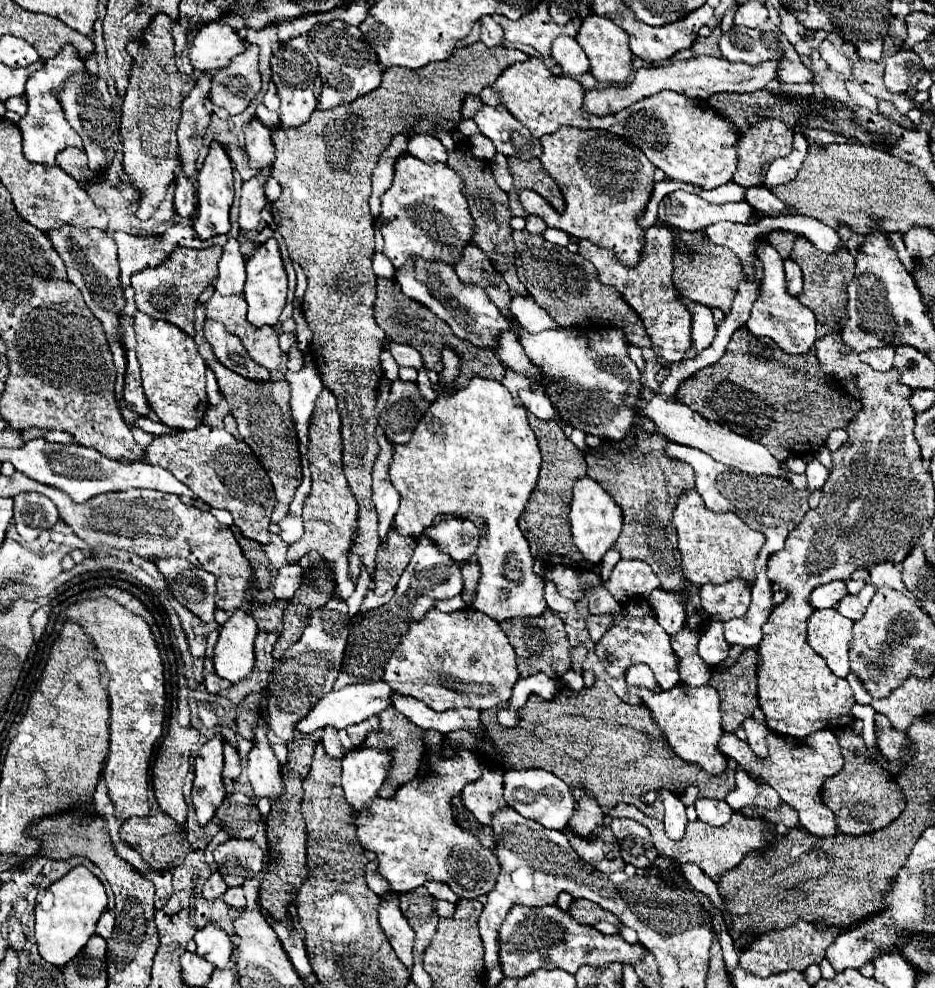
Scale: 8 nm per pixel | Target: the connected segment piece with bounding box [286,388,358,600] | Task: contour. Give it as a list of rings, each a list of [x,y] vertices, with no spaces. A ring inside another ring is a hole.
[[[324,388],[320,396],[316,398],[316,406],[310,418],[308,428],[308,460],[310,460],[310,472],[312,472],[312,488],[310,496],[304,502],[304,536],[288,546],[286,560],[290,564],[296,564],[302,556],[308,552],[318,552],[328,564],[336,570],[336,594],[340,600],[346,600],[354,592],[354,582],[348,576],[348,556],[346,550],[350,550],[350,544],[354,540],[354,526],[358,520],[358,508],[356,500],[348,490],[344,470],[342,470],[342,440],[340,440],[340,414],[336,406],[336,396]]]

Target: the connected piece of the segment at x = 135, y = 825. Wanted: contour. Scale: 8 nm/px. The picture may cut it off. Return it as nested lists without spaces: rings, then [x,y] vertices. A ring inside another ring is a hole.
[[[149,781],[149,794],[148,799],[150,801],[150,814],[146,818],[130,818],[122,824],[120,828],[120,838],[130,844],[136,852],[140,852],[142,860],[152,868],[152,870],[170,870],[174,866],[180,866],[190,850],[188,846],[188,840],[186,840],[186,832],[184,828],[178,828],[178,824],[174,824],[174,820],[170,820],[170,816],[166,816],[158,804],[156,804],[156,798],[154,796],[154,790],[152,782]]]

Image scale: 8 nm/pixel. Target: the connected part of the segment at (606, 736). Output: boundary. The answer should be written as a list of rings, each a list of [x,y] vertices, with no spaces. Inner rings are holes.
[[[596,680],[592,688],[584,688],[580,692],[562,688],[550,702],[532,696],[526,702],[526,708],[516,712],[520,718],[518,724],[534,724],[530,732],[522,726],[500,726],[496,714],[496,708],[482,712],[482,728],[486,728],[488,740],[474,740],[470,732],[450,732],[448,742],[474,750],[490,766],[496,764],[494,748],[502,748],[506,756],[506,770],[542,768],[556,774],[566,784],[568,780],[574,780],[598,800],[604,816],[622,802],[636,806],[646,816],[662,820],[662,800],[656,800],[652,806],[640,802],[640,794],[646,790],[670,790],[672,794],[682,796],[688,786],[696,786],[698,798],[724,800],[726,792],[734,788],[734,772],[738,768],[734,758],[728,758],[728,766],[720,776],[710,776],[700,764],[680,760],[650,712],[642,706],[622,702],[602,680]]]

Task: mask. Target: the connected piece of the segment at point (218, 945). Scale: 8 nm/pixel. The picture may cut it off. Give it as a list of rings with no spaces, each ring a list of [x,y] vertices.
[[[208,924],[206,928],[198,930],[194,936],[196,954],[214,964],[214,968],[224,968],[232,956],[232,942],[226,932]]]

